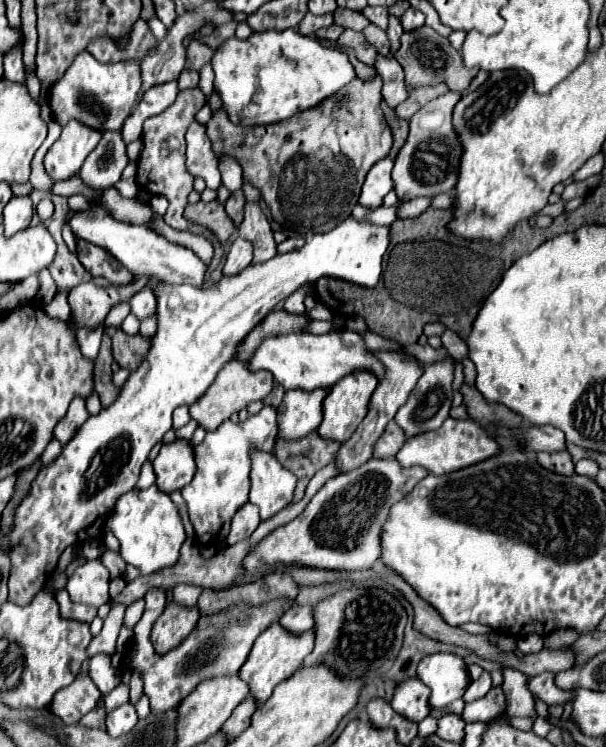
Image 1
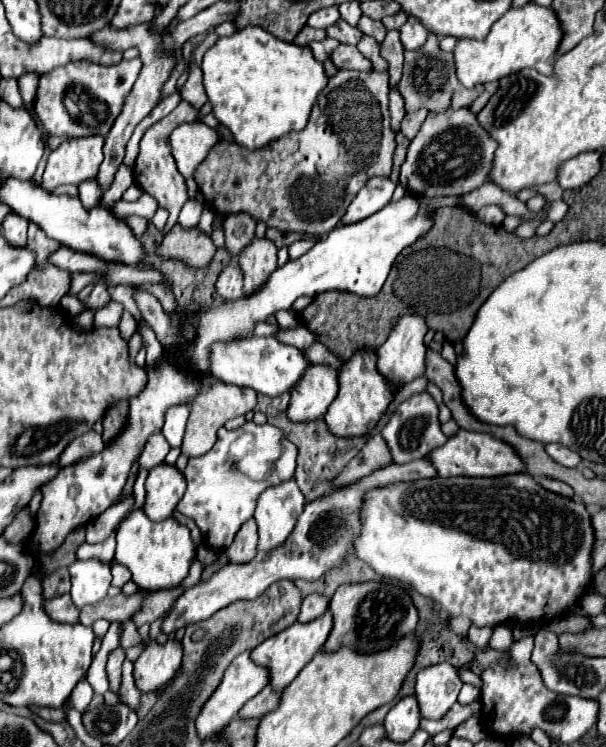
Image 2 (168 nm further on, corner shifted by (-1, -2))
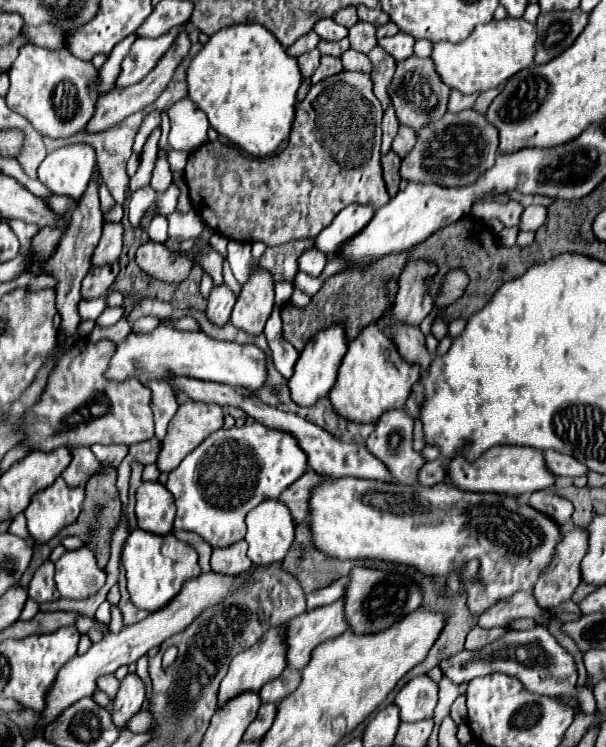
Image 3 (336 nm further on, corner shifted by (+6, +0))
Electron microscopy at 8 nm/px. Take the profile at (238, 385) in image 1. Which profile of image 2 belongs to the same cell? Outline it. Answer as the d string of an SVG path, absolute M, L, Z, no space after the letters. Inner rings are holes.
M212 380L210 384L206 384L206 392L204 390L198 392L198 396L192 400L190 418L188 418L186 434L184 434L184 442L182 442L182 454L188 458L194 458L194 456L208 452L216 442L218 428L222 428L228 420L250 412L254 408L254 404L256 404L256 392L250 388L238 388L232 384L224 384L220 380Z

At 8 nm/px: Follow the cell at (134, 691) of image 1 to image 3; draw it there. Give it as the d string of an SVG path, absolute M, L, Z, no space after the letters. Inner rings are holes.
M81 616L77 620L77 630L79 632L89 632L89 630L99 630L101 634L109 634L109 626L99 622L97 618L89 618L89 616Z

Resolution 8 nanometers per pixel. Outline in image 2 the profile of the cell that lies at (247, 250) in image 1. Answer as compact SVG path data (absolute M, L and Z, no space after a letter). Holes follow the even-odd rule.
M232 262L226 268L222 268L216 282L216 294L222 300L238 300L238 296L242 296L242 272L238 264Z

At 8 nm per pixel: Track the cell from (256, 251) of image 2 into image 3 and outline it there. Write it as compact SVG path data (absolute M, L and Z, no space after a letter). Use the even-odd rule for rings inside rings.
M253 262L251 276L241 286L241 292L237 296L231 322L247 330L249 334L263 332L265 320L273 310L273 298L275 298L273 276L267 270L263 270L257 262Z

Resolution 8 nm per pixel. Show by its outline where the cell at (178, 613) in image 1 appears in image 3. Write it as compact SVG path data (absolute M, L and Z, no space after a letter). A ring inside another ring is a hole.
M129 672L121 680L121 688L113 702L113 712L111 712L113 722L123 730L125 722L141 710L143 702L145 702L145 682L135 672Z

